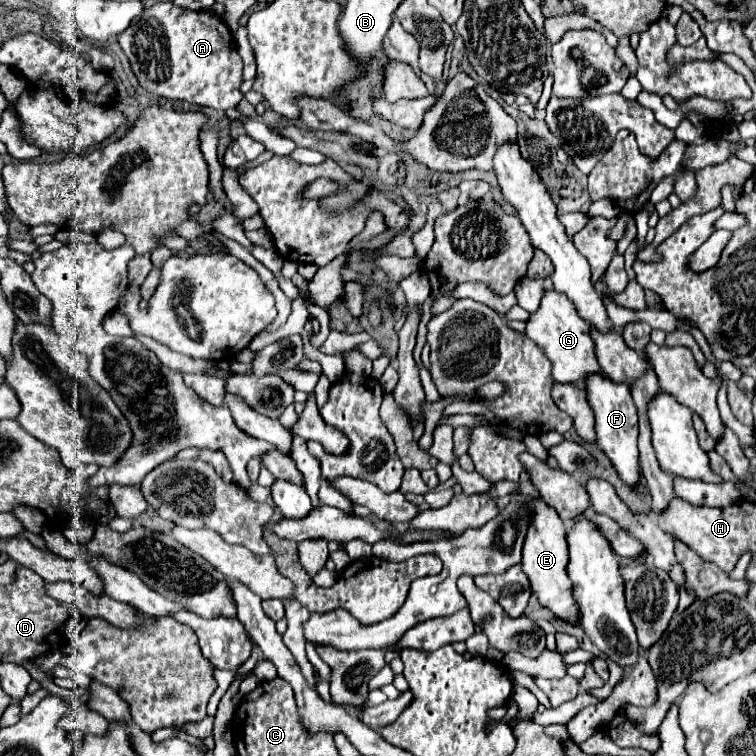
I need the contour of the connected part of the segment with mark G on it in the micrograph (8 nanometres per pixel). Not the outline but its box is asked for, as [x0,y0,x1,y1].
[525,290,599,384]

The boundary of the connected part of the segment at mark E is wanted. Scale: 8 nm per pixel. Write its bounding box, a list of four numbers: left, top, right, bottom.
[523,500,579,624]

